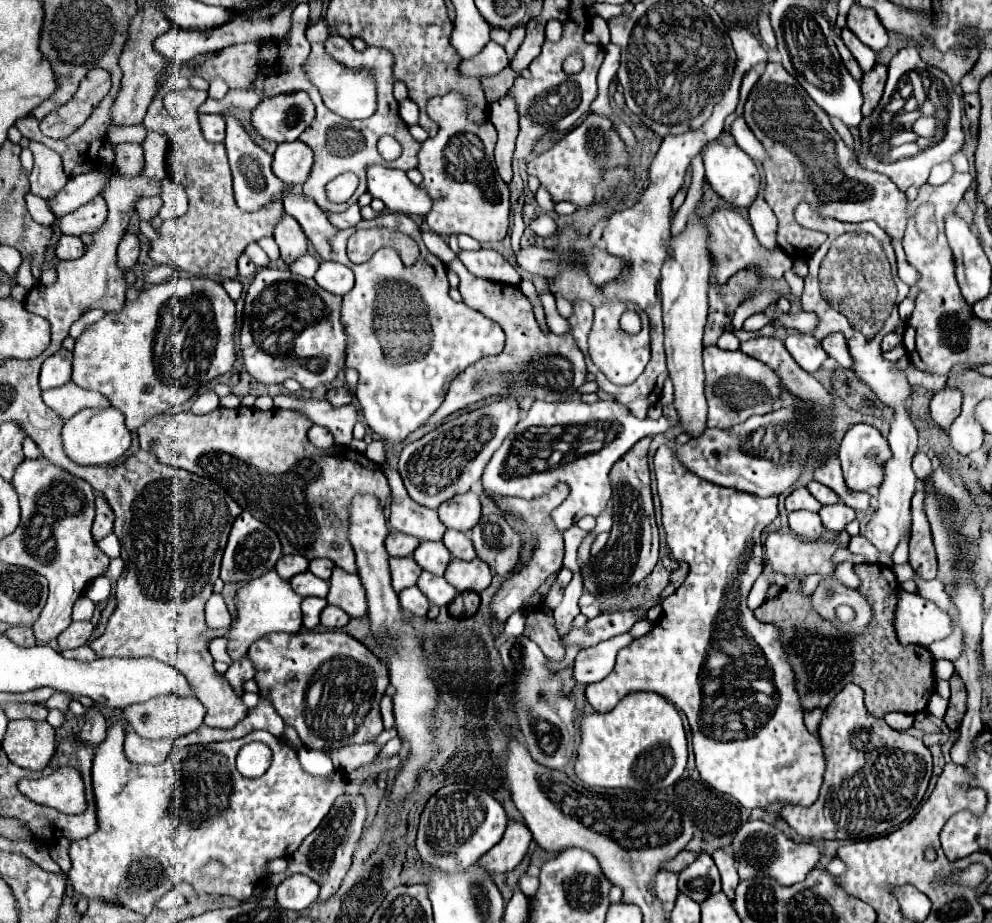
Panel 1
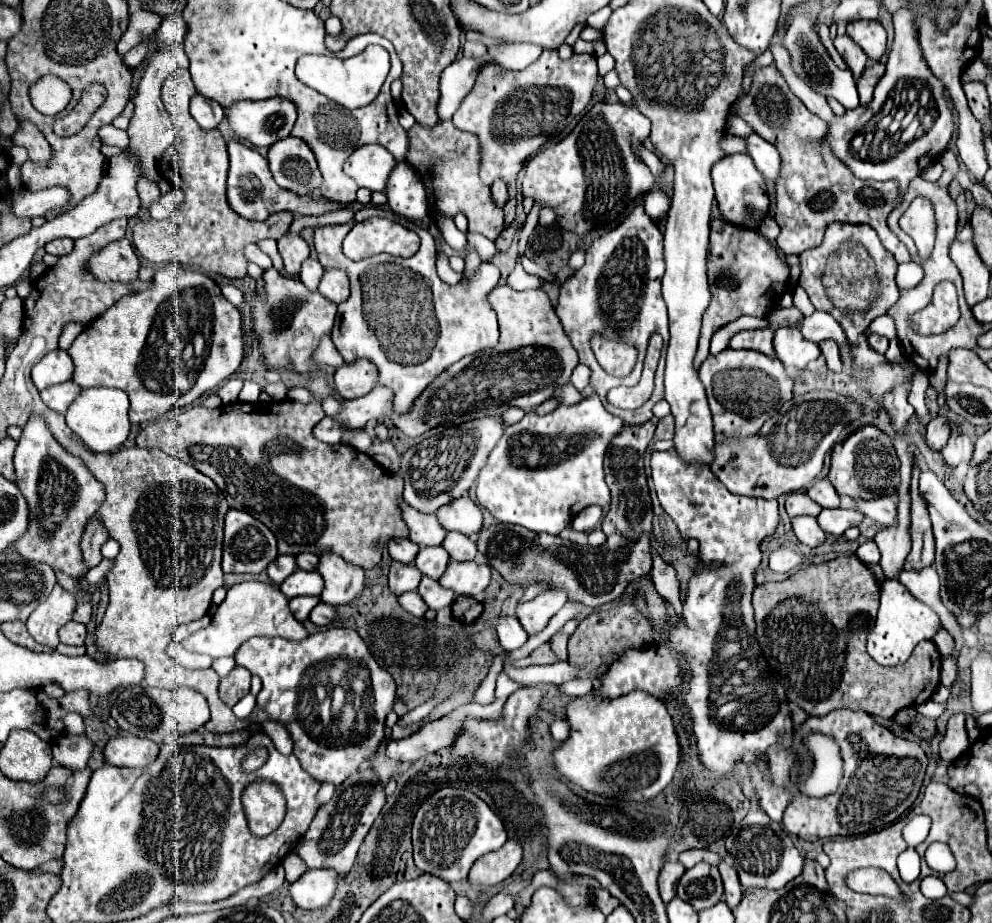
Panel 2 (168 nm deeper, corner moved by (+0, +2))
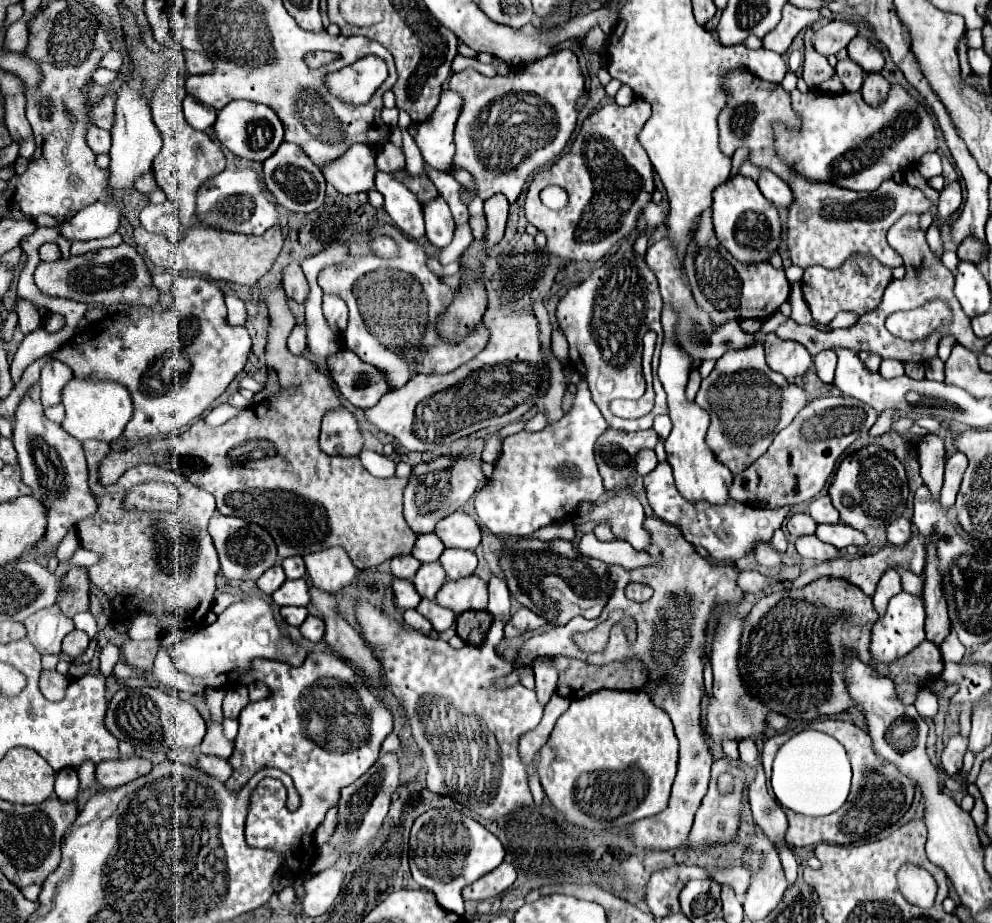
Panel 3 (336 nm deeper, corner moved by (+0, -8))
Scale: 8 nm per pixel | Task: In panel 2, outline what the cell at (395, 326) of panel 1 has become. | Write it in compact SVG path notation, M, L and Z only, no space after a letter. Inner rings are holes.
M364 207L360 209L354 219L346 225L324 225L324 227L312 227L314 229L314 247L318 253L318 261L324 267L340 267L348 271L350 277L350 297L346 303L337 306L337 316L331 332L331 339L344 357L346 363L368 359L378 369L378 385L384 385L394 391L394 409L396 413L410 413L412 405L416 403L416 397L420 397L420 391L424 391L430 381L434 381L444 369L448 369L452 363L460 361L466 355L492 349L498 345L498 321L492 307L486 303L486 295L498 285L500 271L494 263L482 263L476 271L476 277L470 279L468 287L458 283L454 287L446 285L442 287L442 279L436 273L436 247L432 235L412 223L406 217L400 217L388 209L382 207ZM370 217L388 217L392 221L400 221L404 227L416 227L416 233L420 235L422 247L420 247L420 261L412 259L400 259L382 255L382 259L372 261L352 261L346 259L342 253L342 239L350 231L350 227L358 221L370 219Z

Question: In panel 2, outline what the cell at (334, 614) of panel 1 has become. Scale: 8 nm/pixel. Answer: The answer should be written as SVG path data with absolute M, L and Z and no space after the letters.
M318 603L310 613L310 621L314 625L330 625L334 619L336 619L336 609L326 603Z

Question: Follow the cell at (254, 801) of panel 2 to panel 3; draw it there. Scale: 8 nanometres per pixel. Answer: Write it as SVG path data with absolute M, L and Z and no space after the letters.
M318 651L310 653L302 667L290 667L282 661L270 659L256 659L252 663L252 671L246 675L246 683L262 681L272 689L272 695L258 703L248 703L240 717L240 729L234 741L232 757L228 763L232 765L232 775L226 781L226 787L236 793L236 787L244 787L252 779L256 771L262 767L276 767L292 777L296 791L302 797L302 803L296 811L286 809L286 789L276 779L264 779L256 791L252 793L248 819L245 821L245 839L250 847L272 849L282 857L282 867L278 869L284 875L302 875L314 861L316 845L314 845L314 831L326 817L326 811L334 807L340 799L340 789L352 785L360 779L378 759L380 745L392 733L392 713L390 709L372 695L368 687L364 687L364 679L350 669L344 659L334 655L334 651Z

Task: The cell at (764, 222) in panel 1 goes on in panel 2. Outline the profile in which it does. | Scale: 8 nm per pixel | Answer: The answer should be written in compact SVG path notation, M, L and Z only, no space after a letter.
M766 215L764 221L760 223L758 231L760 231L760 233L762 233L770 243L774 243L776 237L778 237L778 233L780 233L780 227L778 227L778 223L776 223L776 219L774 219L772 215Z

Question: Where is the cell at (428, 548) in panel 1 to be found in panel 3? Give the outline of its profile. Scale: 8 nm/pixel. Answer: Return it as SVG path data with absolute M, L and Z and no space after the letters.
M434 561L434 563L424 563L424 565L416 571L414 587L416 587L416 591L420 593L420 597L434 599L434 595L436 595L438 589L444 585L444 581L446 581L444 569L440 567L438 561Z

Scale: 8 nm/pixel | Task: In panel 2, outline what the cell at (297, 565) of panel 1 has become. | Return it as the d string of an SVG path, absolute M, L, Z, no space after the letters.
M278 555L276 561L272 561L272 565L268 565L268 577L272 579L272 583L280 585L288 575L292 575L298 567L296 567L296 557L292 555Z

